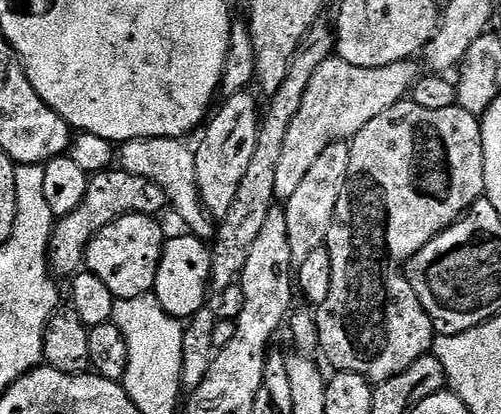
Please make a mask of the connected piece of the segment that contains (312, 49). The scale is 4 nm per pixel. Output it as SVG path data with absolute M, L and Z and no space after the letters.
M316 25L308 30L301 41L297 53L291 59L285 81L281 89L270 96L265 114L259 124L257 150L253 152L253 161L249 161L249 169L245 177L241 177L241 185L237 185L237 197L233 197L233 205L229 205L229 213L218 220L211 247L211 281L210 286L216 292L223 291L233 285L242 276L245 261L249 257L249 249L253 249L253 241L261 234L261 225L265 225L265 217L269 217L272 207L276 206L275 185L277 183L277 161L281 159L281 148L285 145L285 133L301 107L305 97L305 89L309 89L309 81L313 73L325 60L332 58L335 50L335 37L330 26Z

